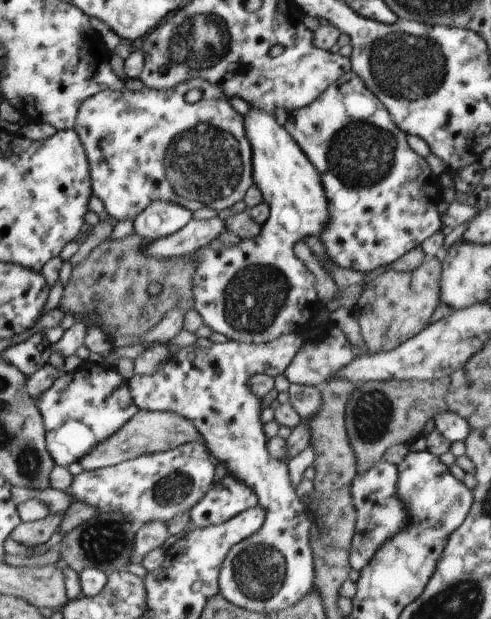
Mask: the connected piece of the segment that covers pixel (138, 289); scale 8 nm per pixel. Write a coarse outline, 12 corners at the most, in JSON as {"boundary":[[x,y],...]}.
{"boundary":[[135,232],[72,269],[59,307],[101,313],[111,343],[194,308],[187,255]]}

